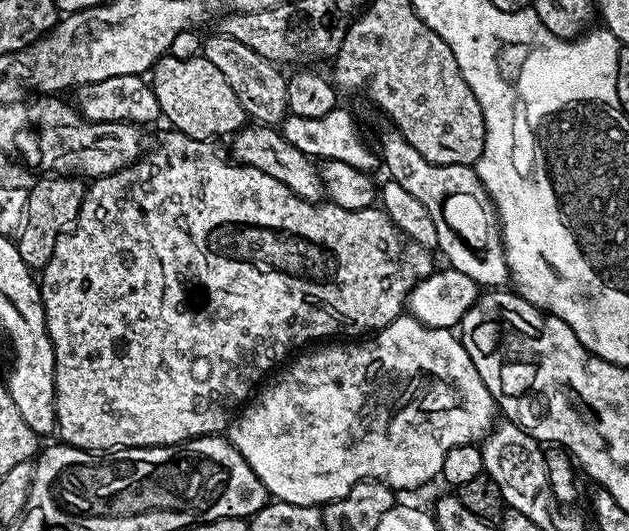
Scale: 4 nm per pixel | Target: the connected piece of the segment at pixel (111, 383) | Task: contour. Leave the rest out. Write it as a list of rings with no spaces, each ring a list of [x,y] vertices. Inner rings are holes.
[[[169,130],[169,133],[158,142],[157,148],[150,147],[142,155],[141,159],[136,160],[134,164],[128,164],[123,170],[119,170],[110,176],[96,177],[88,185],[85,201],[71,230],[62,232],[59,239],[55,242],[55,254],[51,254],[51,262],[47,262],[47,266],[40,273],[39,283],[43,306],[45,307],[47,330],[49,331],[49,337],[53,343],[53,353],[55,354],[55,374],[53,375],[55,378],[55,398],[57,399],[57,426],[55,432],[56,435],[61,435],[58,436],[60,443],[70,444],[88,452],[115,452],[119,448],[166,448],[172,444],[184,444],[186,440],[194,440],[200,436],[216,436],[224,433],[229,425],[233,423],[233,418],[237,415],[242,405],[254,395],[258,385],[278,367],[276,364],[280,360],[286,359],[285,361],[288,361],[298,350],[312,345],[309,344],[312,340],[322,339],[321,341],[324,341],[326,338],[357,338],[362,334],[376,334],[388,326],[396,316],[402,315],[406,311],[409,292],[419,279],[417,260],[405,249],[407,244],[403,239],[401,231],[394,226],[386,212],[377,206],[349,210],[343,209],[342,206],[332,202],[304,200],[296,196],[287,186],[283,186],[283,182],[279,182],[279,178],[271,178],[271,174],[263,174],[263,170],[255,170],[246,164],[238,164],[236,160],[231,158],[230,153],[226,149],[224,152],[220,146],[220,143],[211,140],[197,141],[195,138],[188,137],[185,133]]]

